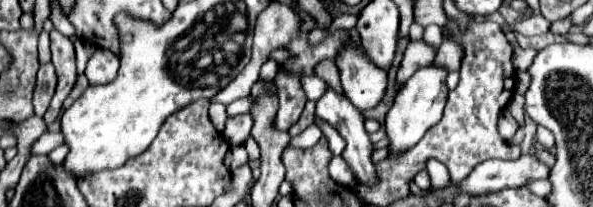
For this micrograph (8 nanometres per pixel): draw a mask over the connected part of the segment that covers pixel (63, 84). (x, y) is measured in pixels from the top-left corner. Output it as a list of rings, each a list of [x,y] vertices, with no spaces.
[[[51,31],[51,63],[57,69],[59,81],[57,81],[57,91],[51,99],[51,105],[45,113],[45,123],[53,123],[59,113],[61,113],[61,105],[67,99],[67,95],[71,93],[75,79],[77,79],[77,71],[75,71],[75,51],[73,51],[73,43],[61,35],[59,31]]]

